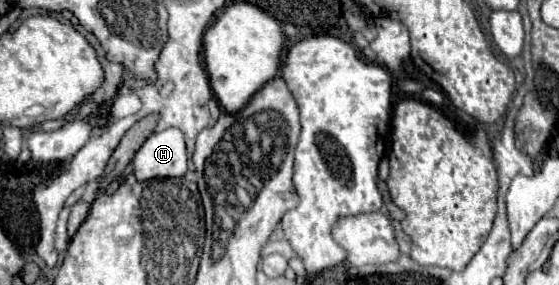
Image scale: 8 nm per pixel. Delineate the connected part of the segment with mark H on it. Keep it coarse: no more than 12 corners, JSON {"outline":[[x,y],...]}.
{"outline":[[153,133],[137,151],[139,181],[187,173],[183,133]]}

